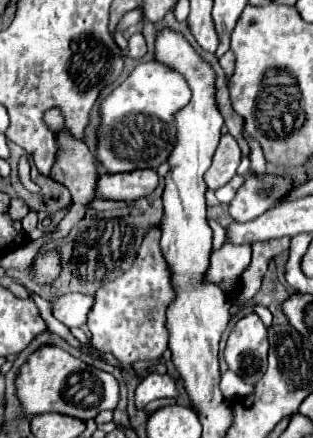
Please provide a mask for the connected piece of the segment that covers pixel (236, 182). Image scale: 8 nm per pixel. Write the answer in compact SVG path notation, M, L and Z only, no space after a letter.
M235 176L225 188L219 188L217 192L215 192L215 196L217 196L217 200L221 202L221 204L229 204L231 200L233 200L233 196L235 196L235 192L237 192L237 188L243 184L243 176Z

